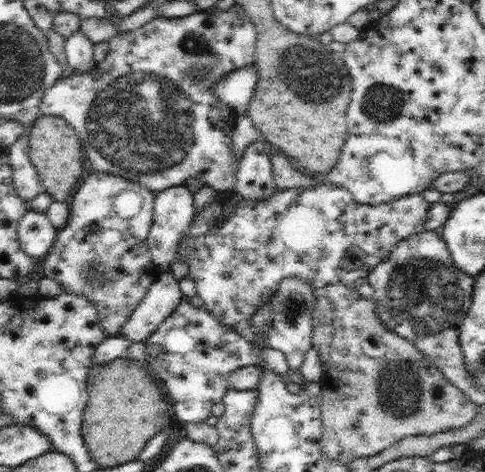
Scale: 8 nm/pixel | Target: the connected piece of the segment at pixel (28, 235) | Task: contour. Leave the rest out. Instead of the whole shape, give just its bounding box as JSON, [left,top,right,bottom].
[18,210,58,259]

